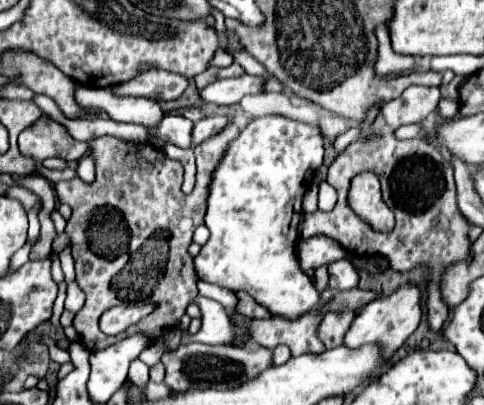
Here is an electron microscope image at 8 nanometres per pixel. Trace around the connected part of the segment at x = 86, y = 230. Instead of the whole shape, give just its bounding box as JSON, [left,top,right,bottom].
[18,115,238,351]

